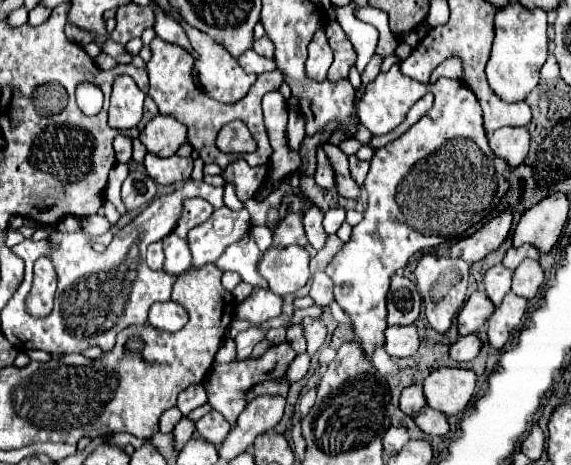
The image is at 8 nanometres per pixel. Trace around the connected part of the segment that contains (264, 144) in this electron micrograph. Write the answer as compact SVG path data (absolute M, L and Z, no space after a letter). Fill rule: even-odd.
M159 38L153 40L151 44L151 50L153 50L153 58L149 60L149 96L157 102L157 108L161 114L165 116L173 116L177 118L179 122L183 122L187 126L187 134L189 134L189 142L191 146L199 152L199 156L203 158L205 164L209 162L215 162L219 164L221 168L225 168L227 164L235 162L237 158L243 158L247 160L251 166L259 166L259 164L265 164L269 160L269 154L271 154L271 146L269 146L269 136L267 136L267 130L265 130L265 124L263 124L263 114L261 114L261 98L265 92L271 92L271 90L279 90L279 86L285 82L285 76L281 70L271 70L271 72L263 72L257 76L257 82L251 86L249 94L239 100L237 104L221 104L221 102L215 102L211 100L193 80L193 74L191 74L191 66L193 66L193 56L183 50L181 46L177 44L169 44L169 42L163 42ZM241 118L243 122L247 122L247 128L249 132L253 134L255 142L257 142L257 150L251 152L251 154L227 154L227 152L221 152L215 144L217 140L217 132L231 120L237 120Z

